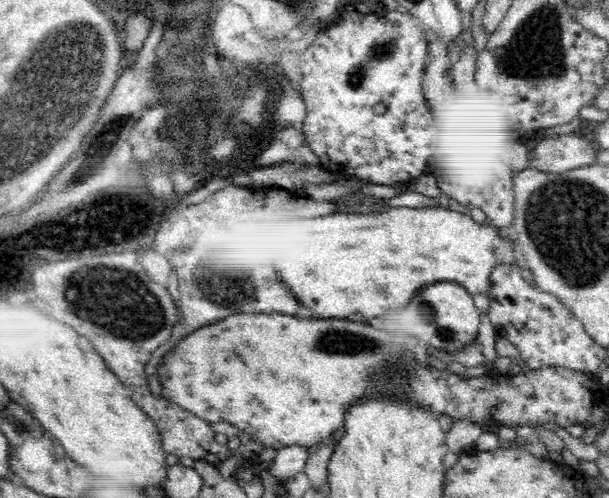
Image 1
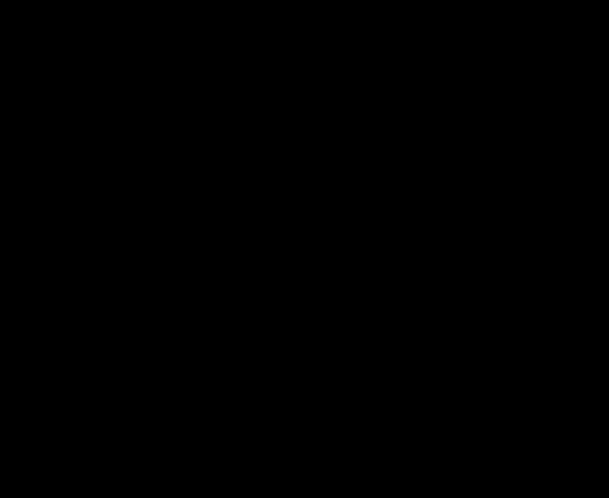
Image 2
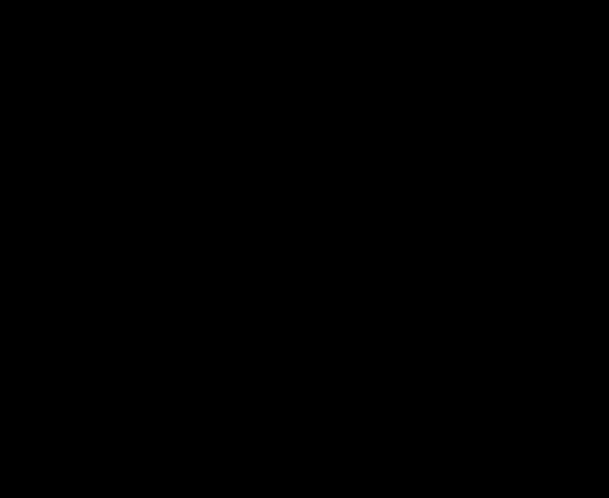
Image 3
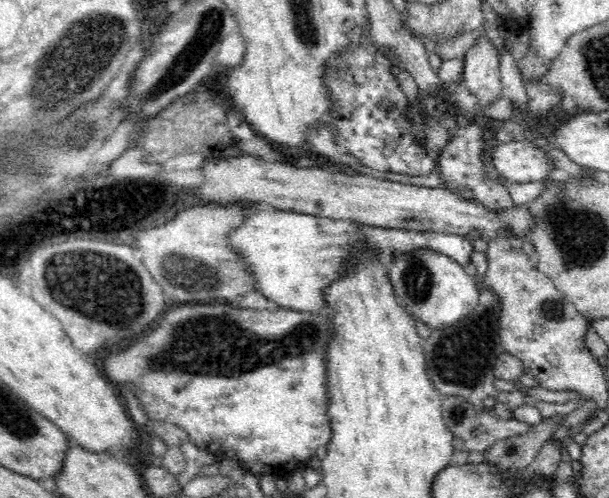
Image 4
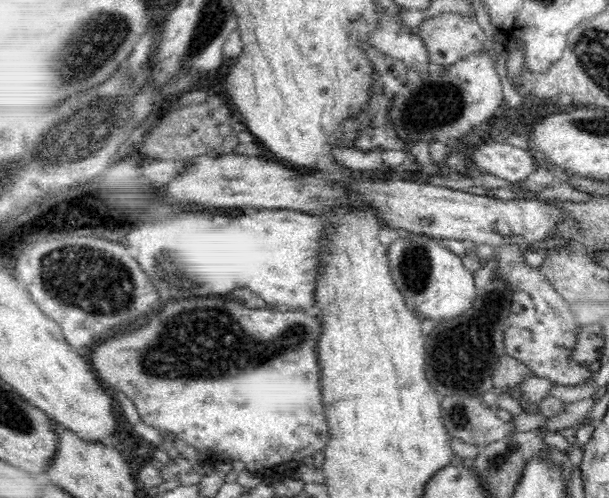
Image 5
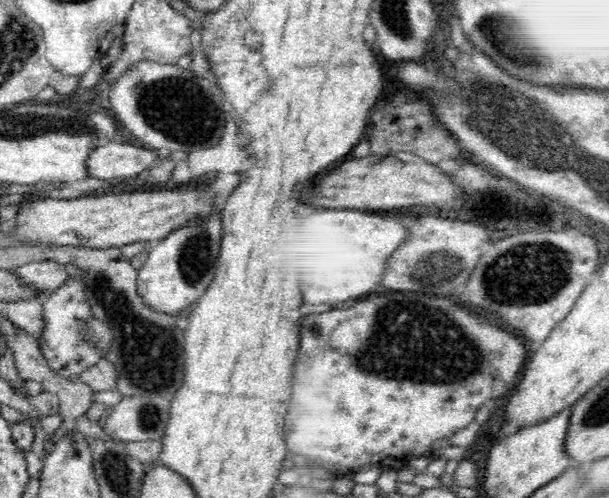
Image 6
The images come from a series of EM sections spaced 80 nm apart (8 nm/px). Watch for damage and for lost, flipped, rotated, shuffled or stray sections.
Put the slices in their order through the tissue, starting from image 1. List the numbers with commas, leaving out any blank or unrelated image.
1, 4, 5, 6

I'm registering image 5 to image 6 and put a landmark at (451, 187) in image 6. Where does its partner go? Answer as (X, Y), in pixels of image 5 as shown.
(157, 187)

